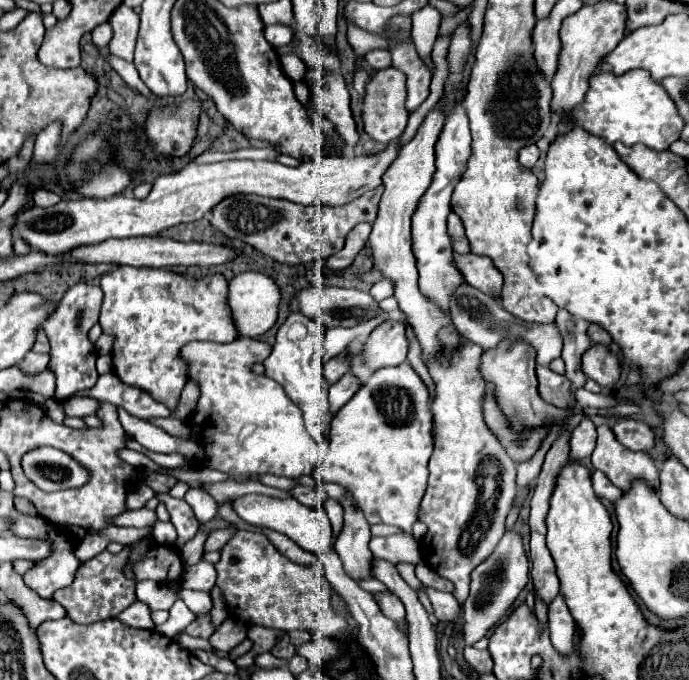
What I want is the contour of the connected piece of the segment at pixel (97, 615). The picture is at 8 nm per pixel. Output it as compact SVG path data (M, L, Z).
M128 546L120 554L110 554L108 550L100 552L92 560L84 562L84 566L80 566L80 574L76 574L76 582L72 582L72 586L58 590L54 594L54 600L66 608L66 614L74 622L92 624L98 620L116 618L136 600L134 582L122 574L122 566L128 562L128 552L130 552Z

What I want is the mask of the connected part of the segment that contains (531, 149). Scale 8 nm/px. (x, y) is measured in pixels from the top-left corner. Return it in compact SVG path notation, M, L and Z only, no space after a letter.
M536 144L524 146L524 148L520 150L518 160L520 160L520 164L522 164L524 168L532 168L532 166L536 164L536 160L538 160L538 148L536 148Z

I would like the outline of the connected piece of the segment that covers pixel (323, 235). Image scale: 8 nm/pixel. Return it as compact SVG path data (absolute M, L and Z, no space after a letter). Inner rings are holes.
M384 186L366 192L344 206L302 206L282 198L260 198L256 194L240 194L220 202L212 214L210 222L222 234L242 240L254 246L262 254L282 262L282 264L306 264L312 260L324 260L344 248L348 232L360 222L374 222Z

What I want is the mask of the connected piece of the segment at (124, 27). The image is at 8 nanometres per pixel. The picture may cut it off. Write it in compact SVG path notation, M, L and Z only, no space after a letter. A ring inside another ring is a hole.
M120 4L110 18L110 26L114 30L114 36L108 44L108 50L128 62L133 62L140 26L138 14L132 8Z

